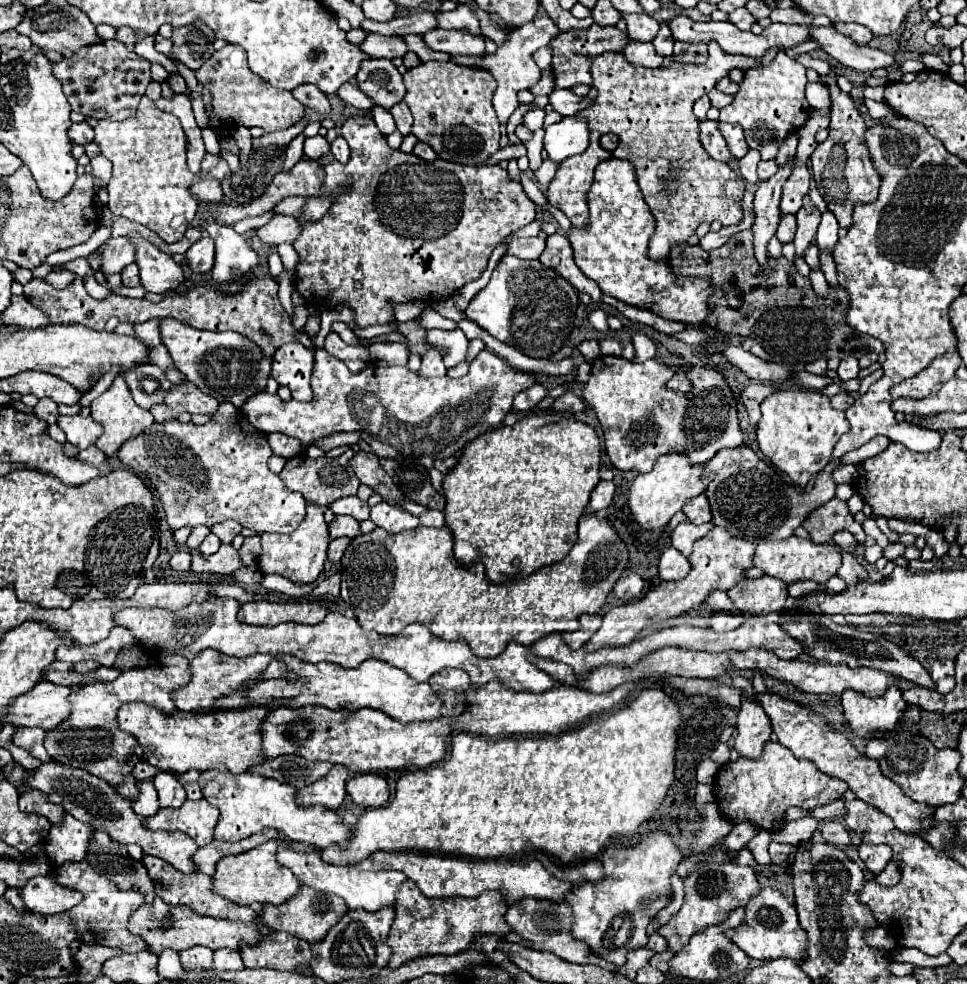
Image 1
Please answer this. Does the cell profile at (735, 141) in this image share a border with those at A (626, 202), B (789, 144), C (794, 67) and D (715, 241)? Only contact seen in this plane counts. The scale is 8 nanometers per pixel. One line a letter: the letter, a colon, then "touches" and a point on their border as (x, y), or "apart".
A: apart
B: apart
C: touches (742, 130)
D: apart

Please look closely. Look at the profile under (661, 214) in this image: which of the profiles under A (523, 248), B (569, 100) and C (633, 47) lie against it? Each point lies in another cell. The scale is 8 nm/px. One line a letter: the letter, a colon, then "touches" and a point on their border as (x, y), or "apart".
A: apart
B: touches (584, 107)
C: touches (640, 65)

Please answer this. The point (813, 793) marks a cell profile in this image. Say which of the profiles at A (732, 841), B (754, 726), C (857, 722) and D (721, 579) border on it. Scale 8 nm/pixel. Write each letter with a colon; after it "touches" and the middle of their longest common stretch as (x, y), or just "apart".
A: touches (748, 821)
B: touches (758, 757)
C: apart
D: apart

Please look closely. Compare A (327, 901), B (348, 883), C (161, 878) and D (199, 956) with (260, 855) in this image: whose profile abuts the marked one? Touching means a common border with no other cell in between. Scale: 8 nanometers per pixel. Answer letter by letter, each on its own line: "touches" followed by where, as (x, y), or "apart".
A: touches (284, 901)
B: touches (288, 867)
C: touches (227, 897)
D: apart

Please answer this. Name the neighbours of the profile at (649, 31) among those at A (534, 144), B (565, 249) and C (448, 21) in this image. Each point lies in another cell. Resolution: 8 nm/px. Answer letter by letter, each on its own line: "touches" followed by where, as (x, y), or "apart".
A: apart
B: apart
C: apart

